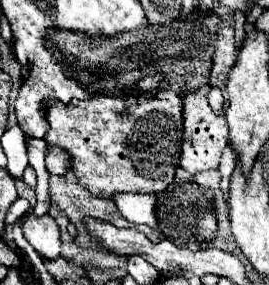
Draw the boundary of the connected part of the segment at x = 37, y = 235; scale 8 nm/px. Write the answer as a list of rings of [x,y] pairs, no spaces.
[[[51,215],[27,219],[23,223],[23,235],[41,257],[53,260],[60,256],[61,231]]]

